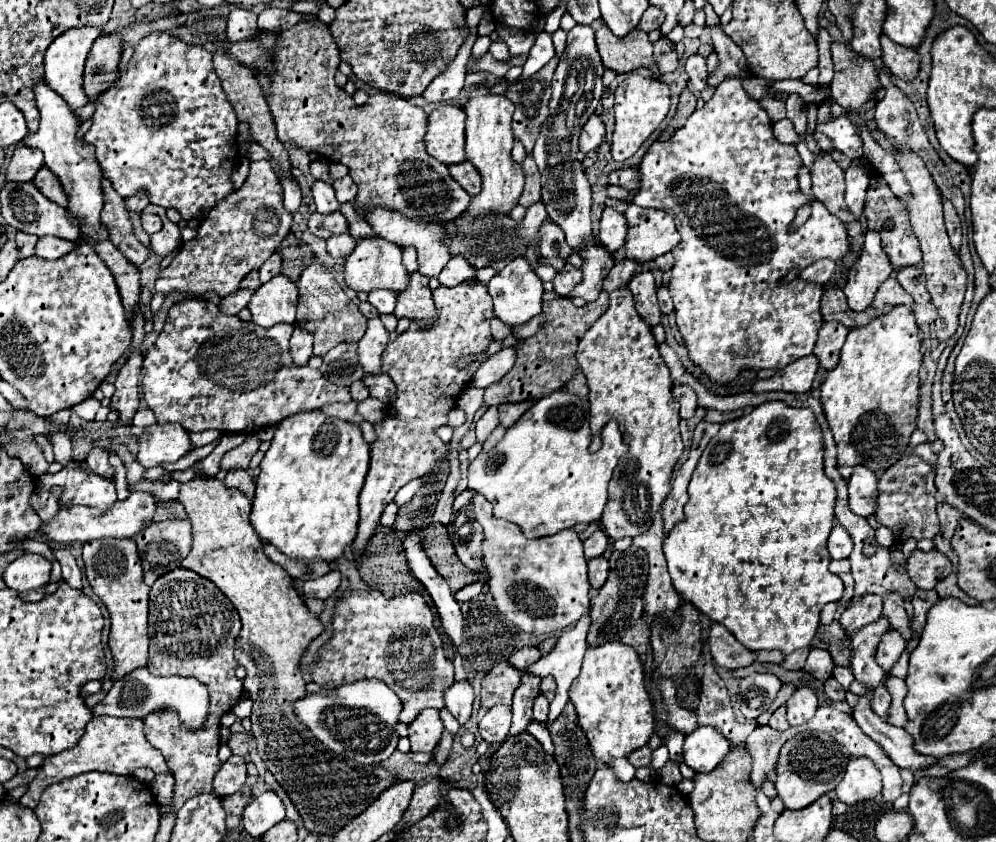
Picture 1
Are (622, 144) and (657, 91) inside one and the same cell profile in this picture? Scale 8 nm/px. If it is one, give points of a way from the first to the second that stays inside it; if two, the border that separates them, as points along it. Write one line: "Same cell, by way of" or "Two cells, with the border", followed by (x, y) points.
Same cell, by way of (641, 118)

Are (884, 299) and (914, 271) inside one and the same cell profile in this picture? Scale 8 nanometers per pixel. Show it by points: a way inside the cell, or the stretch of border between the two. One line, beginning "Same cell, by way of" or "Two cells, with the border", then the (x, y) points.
Two cells, with the border (895, 273), (898, 283), (901, 284), (901, 286), (905, 289), (905, 292), (908, 292), (912, 296), (915, 306)

